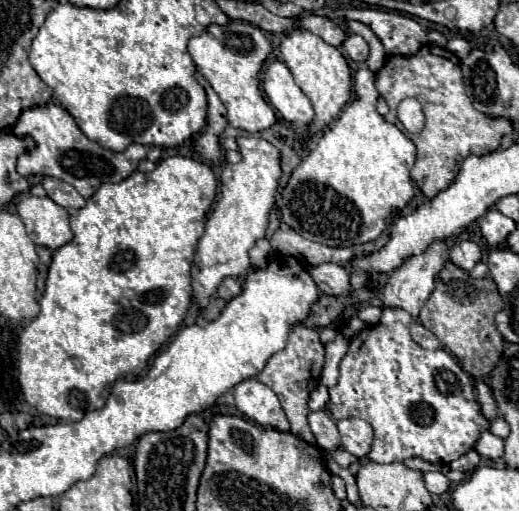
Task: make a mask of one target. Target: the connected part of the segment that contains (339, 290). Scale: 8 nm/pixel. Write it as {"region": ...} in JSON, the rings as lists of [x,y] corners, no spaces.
{"region":[[[319,264],[313,268],[313,278],[323,294],[349,296],[353,292],[349,272],[341,264]]]}

